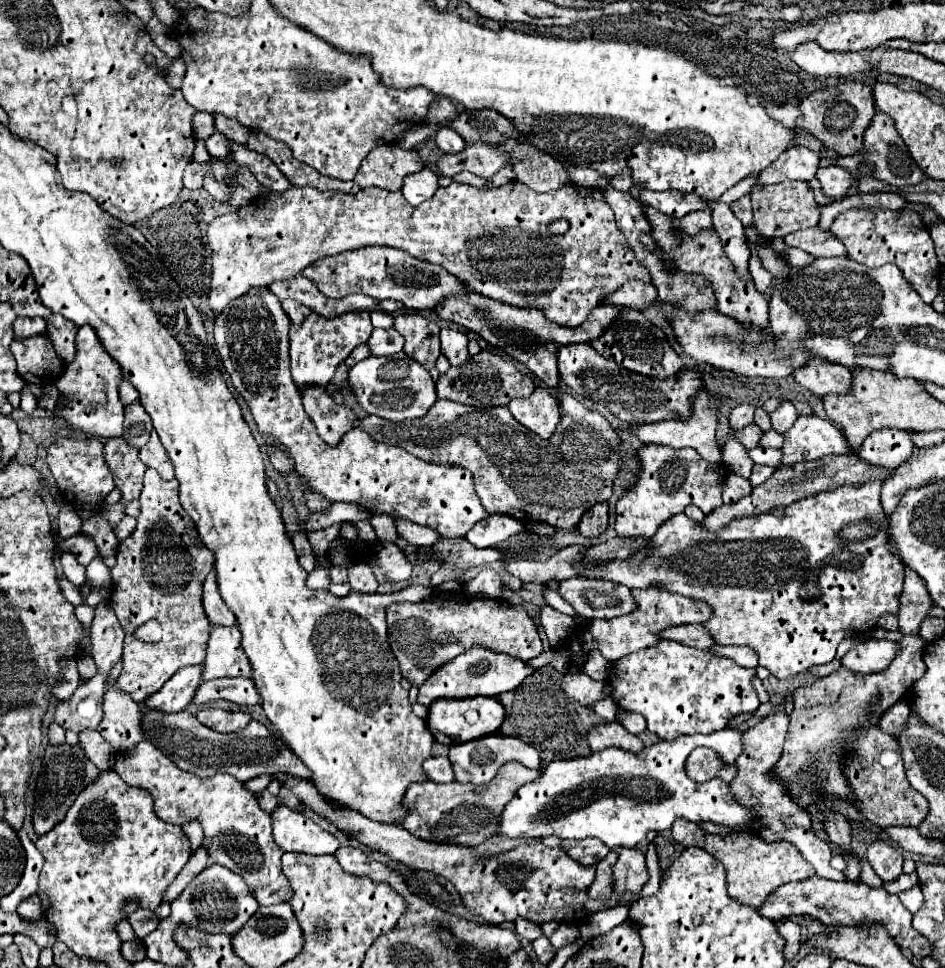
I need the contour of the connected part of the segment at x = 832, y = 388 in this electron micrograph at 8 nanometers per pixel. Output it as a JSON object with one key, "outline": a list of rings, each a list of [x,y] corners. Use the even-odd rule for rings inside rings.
{"outline":[[[811,363],[809,367],[803,367],[801,371],[793,371],[793,377],[797,383],[801,383],[805,389],[815,393],[817,397],[825,397],[831,393],[849,393],[853,371],[829,363]]]}

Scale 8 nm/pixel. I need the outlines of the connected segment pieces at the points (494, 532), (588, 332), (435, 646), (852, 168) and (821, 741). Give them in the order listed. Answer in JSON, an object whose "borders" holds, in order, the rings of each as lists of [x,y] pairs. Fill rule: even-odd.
{"borders":[[[[491,515],[489,519],[485,519],[485,523],[473,525],[471,531],[465,535],[465,539],[477,547],[495,547],[507,537],[521,533],[521,529],[523,529],[523,523],[513,517]]],[[[473,293],[473,295],[457,295],[457,299],[449,299],[449,303],[445,303],[445,307],[437,307],[435,313],[445,321],[457,323],[477,333],[493,347],[503,349],[507,355],[523,363],[547,387],[557,389],[559,375],[553,375],[553,367],[557,367],[557,361],[553,361],[557,347],[565,343],[587,343],[595,339],[597,335],[601,335],[601,331],[605,331],[605,327],[609,327],[609,323],[613,323],[613,319],[617,319],[617,311],[621,311],[621,307],[599,305],[589,313],[589,319],[585,319],[583,325],[576,328],[561,327],[549,321],[543,312],[537,309],[517,309],[517,307],[499,303],[495,299],[489,299],[485,295]],[[543,373],[551,373],[551,375],[543,375]]],[[[431,595],[421,603],[391,603],[385,609],[385,619],[389,645],[399,661],[401,675],[415,687],[419,687],[435,667],[461,655],[461,651],[467,651],[475,643],[481,643],[491,651],[505,651],[507,655],[525,661],[543,651],[537,625],[523,605],[511,605],[503,599],[453,599],[453,595]]],[[[875,111],[875,117],[871,119],[869,127],[865,129],[863,133],[863,151],[857,153],[857,155],[849,155],[849,157],[841,157],[837,161],[837,165],[845,167],[851,177],[853,177],[853,183],[849,187],[849,195],[855,195],[857,193],[857,177],[859,177],[859,165],[863,163],[873,163],[873,175],[883,181],[883,183],[889,183],[889,185],[897,185],[897,187],[903,187],[903,185],[917,185],[921,181],[921,169],[917,167],[917,163],[913,161],[911,153],[907,151],[907,145],[903,143],[901,135],[897,133],[895,129],[895,123],[889,115],[881,113],[881,111]]],[[[905,571],[905,587],[899,597],[899,633],[903,635],[899,643],[899,651],[891,665],[879,673],[871,673],[859,677],[847,667],[833,671],[829,677],[815,681],[809,687],[795,689],[793,695],[793,713],[785,739],[785,749],[781,755],[781,763],[777,763],[777,775],[785,779],[789,791],[793,791],[793,799],[801,803],[801,807],[809,809],[811,803],[819,803],[819,795],[835,795],[847,801],[853,801],[849,785],[841,767],[841,749],[837,743],[843,739],[843,731],[853,731],[863,725],[877,725],[881,713],[885,713],[891,705],[895,705],[909,683],[925,673],[925,665],[921,659],[923,637],[919,635],[919,625],[927,617],[929,609],[929,593],[925,591],[925,583],[913,575],[913,571]]]]}

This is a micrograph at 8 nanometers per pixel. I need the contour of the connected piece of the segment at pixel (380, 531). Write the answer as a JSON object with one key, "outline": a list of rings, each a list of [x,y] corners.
{"outline":[[[373,513],[373,515],[369,517],[369,523],[373,525],[373,529],[375,529],[375,533],[377,533],[377,539],[381,539],[381,541],[391,541],[391,543],[397,541],[397,531],[395,531],[395,523],[393,523],[393,517],[391,517],[391,515]]]}

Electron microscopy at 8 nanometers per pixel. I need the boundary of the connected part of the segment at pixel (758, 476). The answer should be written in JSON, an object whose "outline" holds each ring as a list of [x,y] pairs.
{"outline":[[[755,464],[749,481],[752,487],[756,487],[761,483],[767,481],[767,479],[769,479],[769,477],[771,477],[773,473],[775,473],[775,467],[769,467],[769,465]]]}

